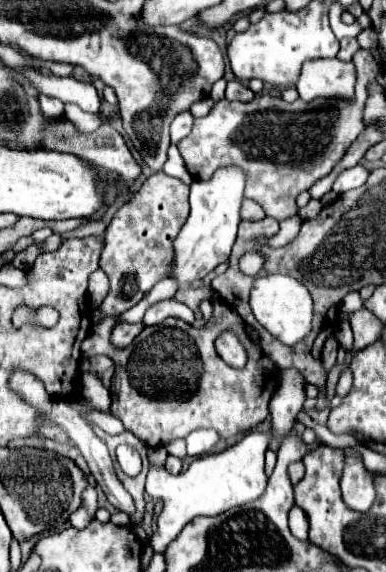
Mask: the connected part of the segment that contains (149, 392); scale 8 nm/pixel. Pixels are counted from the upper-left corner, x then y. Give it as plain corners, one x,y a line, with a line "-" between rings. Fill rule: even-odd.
214,299
212,303
214,303
214,315
200,329
184,323
182,319
168,317
160,325
144,327
144,331
126,349
116,349
108,341
112,327
114,327
114,317
104,317
104,321
100,325
96,325
92,329
92,333
82,343
82,355
86,353
86,357
92,357
92,353
104,353
104,355
112,357
112,361
116,365
116,373
114,373
112,389
110,389
112,415
118,417
128,431
132,431
140,441
144,441
152,449
164,447
172,439
182,439
194,429
216,429
222,435
222,439
230,439
230,437
236,437
238,433
246,433
246,431
254,429
268,417
268,403
270,403
274,389
278,385
278,369
262,353
262,349
258,349
254,345
254,341
248,337
240,315
236,311
232,311
232,307
222,303
220,299
-
222,331
236,333
236,337
244,345
244,349
248,353
248,363
242,369
234,369
218,357
218,353
214,349
214,341

